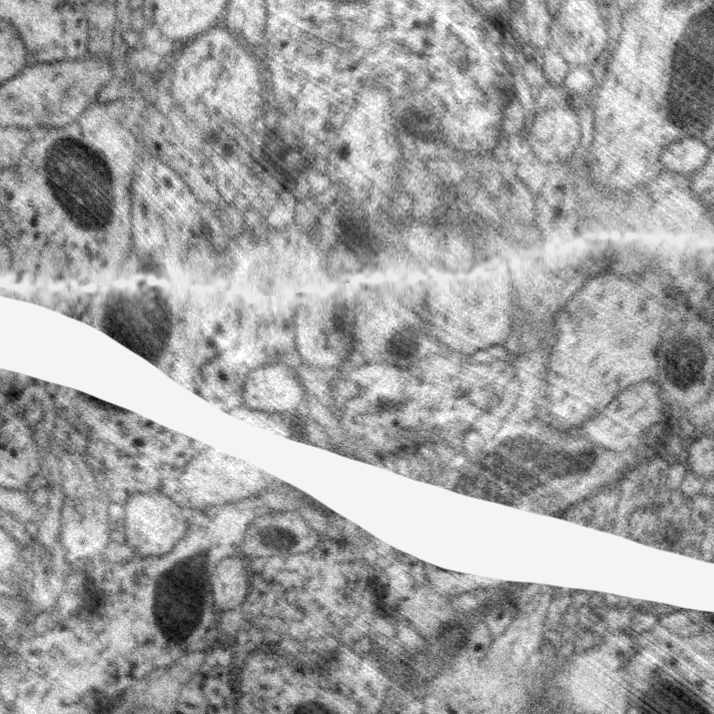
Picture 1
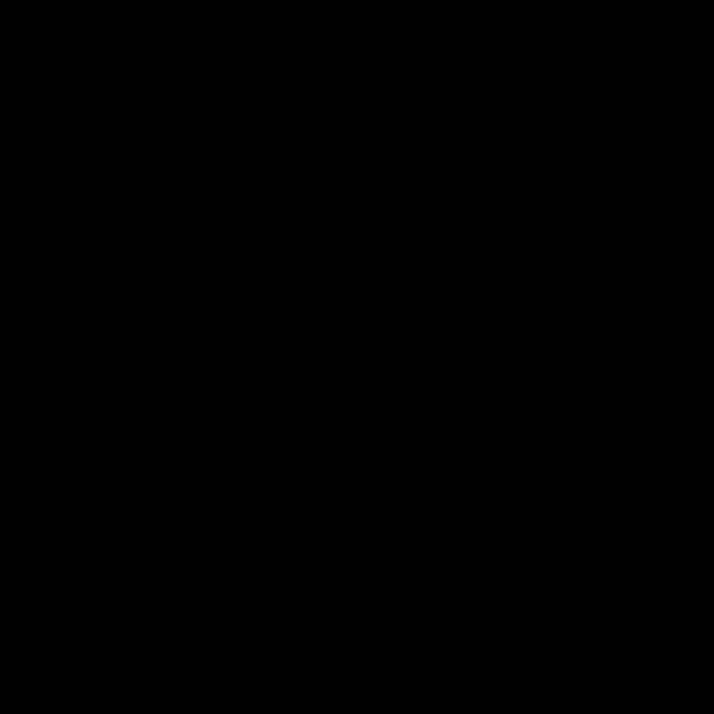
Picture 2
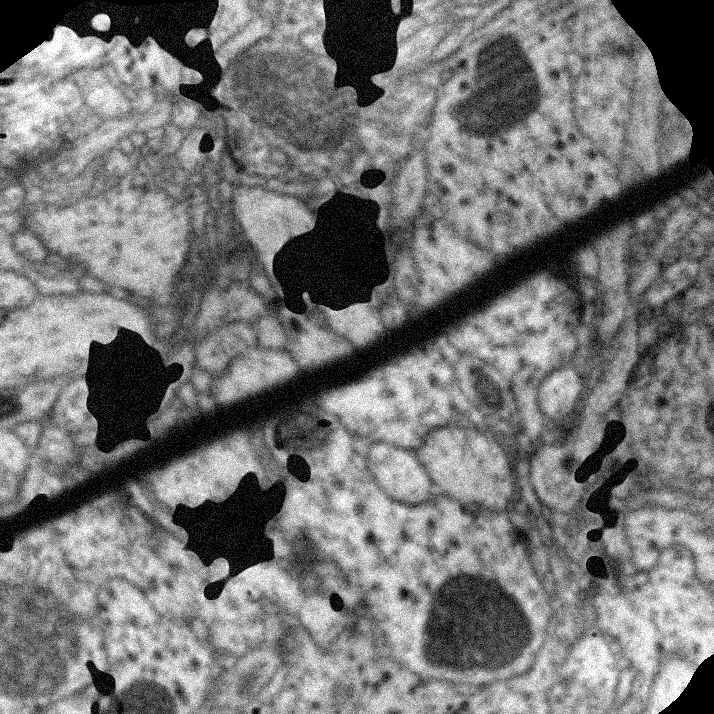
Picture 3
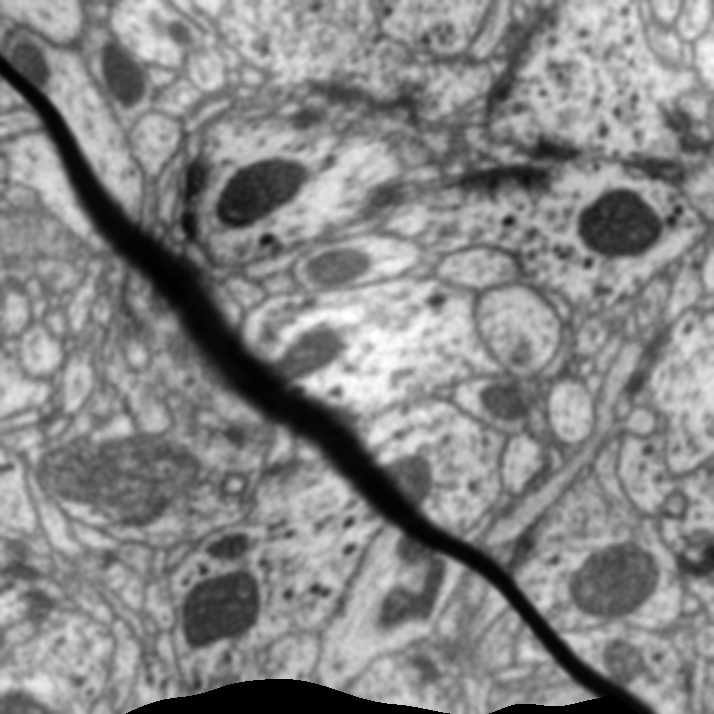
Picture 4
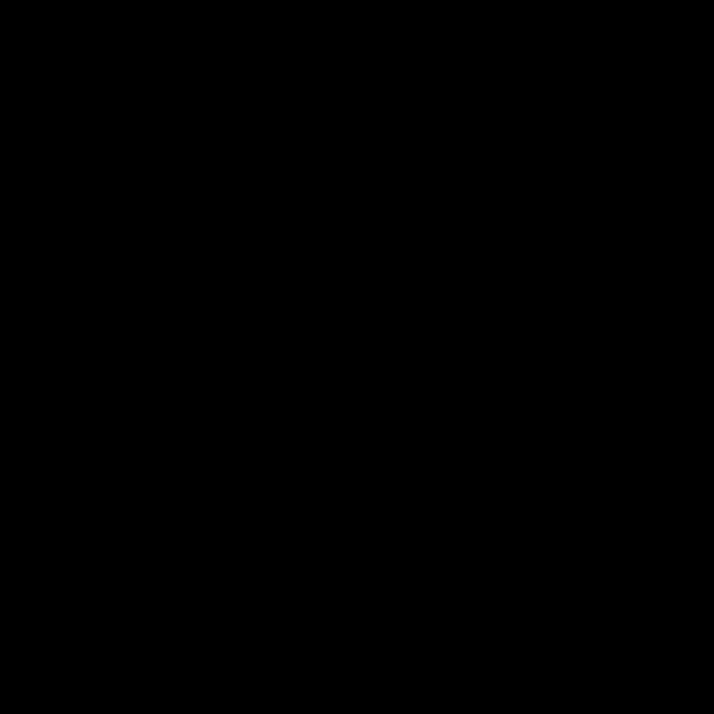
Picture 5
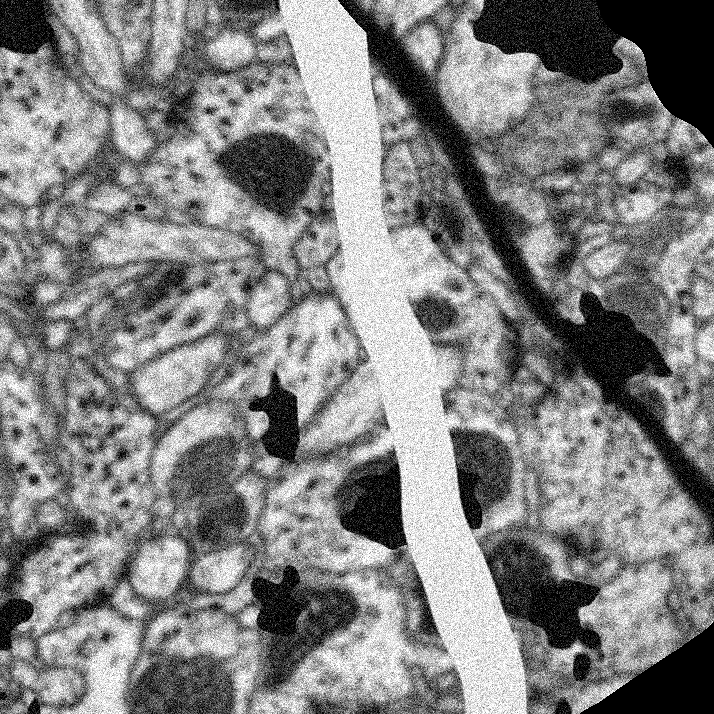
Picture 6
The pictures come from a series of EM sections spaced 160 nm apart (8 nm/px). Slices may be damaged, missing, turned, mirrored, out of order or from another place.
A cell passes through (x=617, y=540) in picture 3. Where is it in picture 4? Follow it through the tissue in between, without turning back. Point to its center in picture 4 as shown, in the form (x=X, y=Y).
(x=592, y=560)

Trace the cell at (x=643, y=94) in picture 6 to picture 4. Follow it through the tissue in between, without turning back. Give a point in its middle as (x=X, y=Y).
(x=13, y=310)

